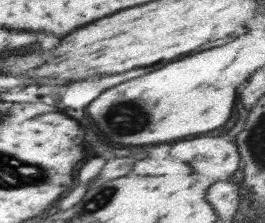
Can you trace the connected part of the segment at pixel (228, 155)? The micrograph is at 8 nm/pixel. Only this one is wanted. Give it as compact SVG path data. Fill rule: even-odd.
M211 136L175 142L171 144L171 156L189 162L193 166L193 172L211 176L215 182L229 179L242 165L242 158L235 142ZM187 150L201 150L201 152L197 152L193 158L189 152L187 158L185 156Z

